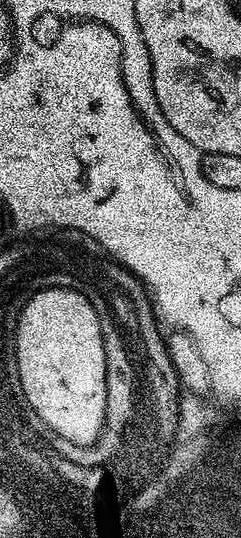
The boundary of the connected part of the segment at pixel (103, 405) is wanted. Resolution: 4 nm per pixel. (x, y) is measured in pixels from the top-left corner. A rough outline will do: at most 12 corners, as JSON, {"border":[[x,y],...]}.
{"border":[[35,292],[16,322],[23,393],[46,426],[96,444],[108,371],[98,308]]}

